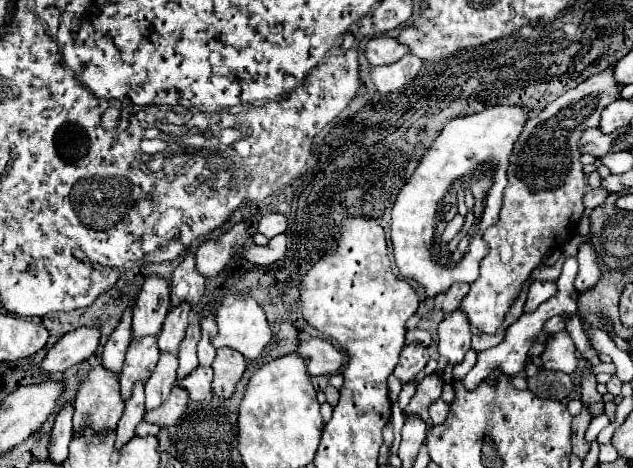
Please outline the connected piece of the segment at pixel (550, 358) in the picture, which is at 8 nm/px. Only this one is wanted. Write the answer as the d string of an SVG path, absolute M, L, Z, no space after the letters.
M560 332L554 334L548 344L546 350L542 352L542 362L546 370L560 370L566 374L574 374L576 366L578 366L578 358L576 358L576 346L570 340L568 332Z

